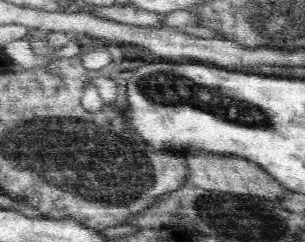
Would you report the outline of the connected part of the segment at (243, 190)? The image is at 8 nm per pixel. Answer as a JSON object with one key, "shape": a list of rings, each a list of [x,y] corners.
{"shape":[[[206,151],[198,153],[186,153],[184,155],[189,171],[190,181],[196,186],[213,192],[233,193],[240,196],[254,196],[280,203],[284,195],[288,195],[288,189],[284,189],[274,177],[266,173],[264,169],[258,169],[258,165],[250,161],[238,160],[234,156],[215,155]]]}

